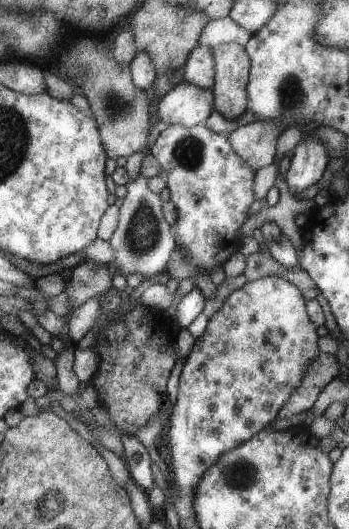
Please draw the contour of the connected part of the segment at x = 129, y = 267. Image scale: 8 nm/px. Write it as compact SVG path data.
M139 175L125 187L127 194L120 207L119 222L108 240L115 251L115 259L108 265L114 276L129 277L139 273L146 284L152 282L157 274L167 271L167 263L176 244L175 231L163 215L161 197L149 187L149 178Z

